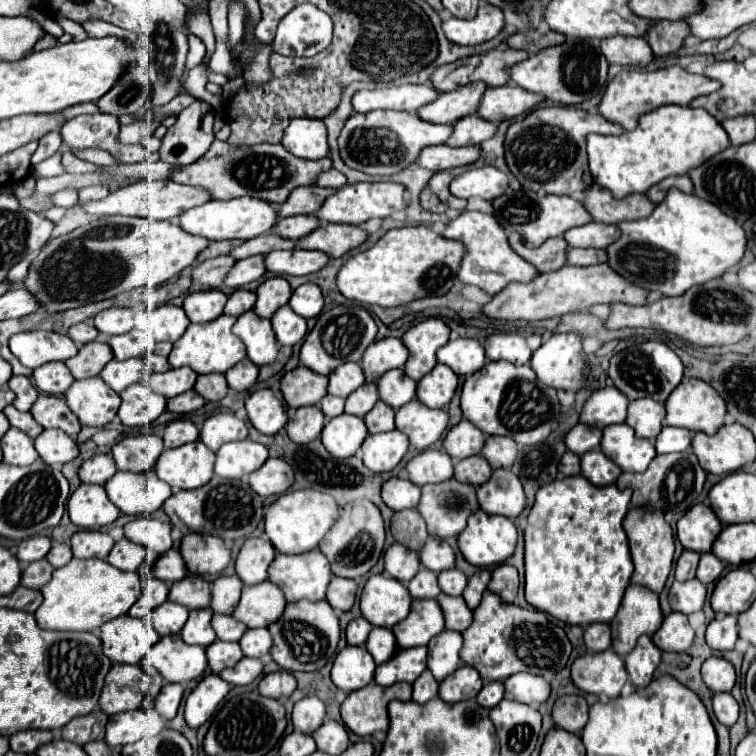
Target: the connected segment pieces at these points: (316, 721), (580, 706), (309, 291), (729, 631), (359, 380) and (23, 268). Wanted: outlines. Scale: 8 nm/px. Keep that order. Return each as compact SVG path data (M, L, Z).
M303 697L295 703L291 721L301 733L313 733L325 721L325 703L319 697Z
M565 695L555 701L553 707L553 721L557 727L571 731L571 733L581 733L581 729L587 723L587 711L589 705L583 697L579 695Z
M303 283L299 285L291 299L289 299L289 307L305 317L305 319L311 319L311 317L317 317L323 309L323 295L321 295L321 289L315 285L315 283Z
M717 615L707 625L707 645L715 651L729 651L737 641L737 617L735 615Z
M343 363L329 375L329 393L337 397L349 397L357 387L365 383L359 363Z
M29 259L17 263L17 265L7 273L7 279L5 279L5 281L7 281L7 283L19 283L19 281L23 281L25 275L27 275L27 269L29 269Z

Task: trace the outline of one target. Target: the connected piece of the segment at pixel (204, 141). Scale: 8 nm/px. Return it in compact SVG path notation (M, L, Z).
M197 99L177 115L177 123L165 133L159 159L171 165L189 165L209 149L213 139L213 109Z

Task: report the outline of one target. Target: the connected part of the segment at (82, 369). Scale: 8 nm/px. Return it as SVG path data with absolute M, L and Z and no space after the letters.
M91 341L79 347L79 353L65 361L75 379L87 379L101 373L101 369L113 359L113 351L107 343Z

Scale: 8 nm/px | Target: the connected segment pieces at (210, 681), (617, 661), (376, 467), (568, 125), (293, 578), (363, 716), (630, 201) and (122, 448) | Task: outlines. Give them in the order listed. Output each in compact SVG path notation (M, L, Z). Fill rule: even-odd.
M205 675L185 701L185 721L189 727L201 727L217 709L219 701L229 693L229 683L219 675Z
M607 649L597 655L577 657L571 665L571 679L585 693L619 697L621 687L629 677L623 659Z
M395 429L387 433L367 435L361 453L367 469L375 473L383 473L395 469L395 465L403 459L407 449L409 449L409 437Z
M537 107L523 119L509 125L505 133L505 159L509 171L517 181L531 191L545 191L555 195L575 197L591 183L585 137L589 133L621 135L623 129L597 113L589 113L575 107Z
M319 549L301 555L277 553L269 567L269 581L275 583L287 601L321 601L333 573L327 557Z
M371 683L359 691L351 691L341 705L343 723L357 735L371 735L375 731L389 729L387 705L393 699L411 699L409 683L395 683L391 687L379 687Z
M591 183L583 191L583 207L591 213L593 221L599 223L621 223L627 219L643 219L651 215L655 205L645 195L627 195L625 199L615 199L607 189Z
M157 435L125 437L113 445L113 457L119 471L145 473L151 471L163 451L163 439Z

